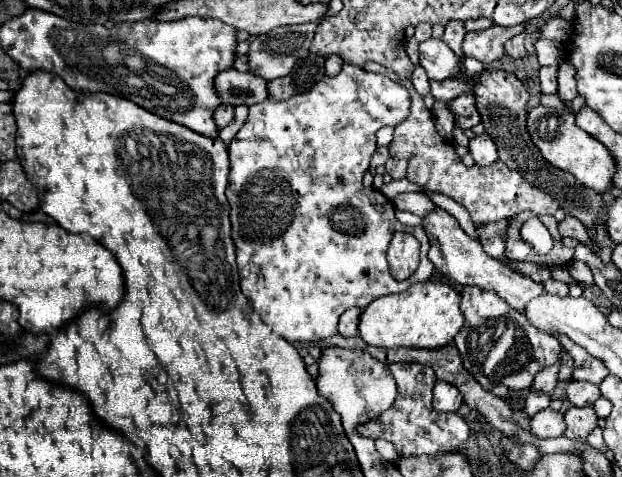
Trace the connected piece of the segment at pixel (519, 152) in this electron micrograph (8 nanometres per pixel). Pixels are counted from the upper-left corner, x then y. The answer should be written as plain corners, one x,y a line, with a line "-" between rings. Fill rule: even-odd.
486,70
478,78
478,88
476,88
476,106
482,114
482,124
486,132
492,136
494,144
498,146
500,160
512,168
518,170
526,182
532,182
532,186
546,190
546,194
552,194
552,198
558,200
560,208
568,214
580,220
586,228
594,228
596,224
604,222
606,214
606,204
602,196
586,186
580,186
572,174
556,170
550,162
544,162
544,156
536,146
532,146
528,128
526,128
526,102
528,102
528,90
526,86
512,74
500,72
500,70
-
486,92
486,94
484,94

